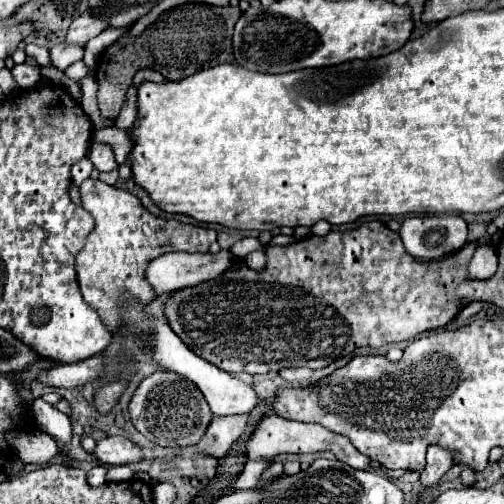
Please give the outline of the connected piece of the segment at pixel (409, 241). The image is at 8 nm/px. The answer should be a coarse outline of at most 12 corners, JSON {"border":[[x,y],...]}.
{"border":[[460,215],[408,217],[400,237],[424,261],[466,245]]}

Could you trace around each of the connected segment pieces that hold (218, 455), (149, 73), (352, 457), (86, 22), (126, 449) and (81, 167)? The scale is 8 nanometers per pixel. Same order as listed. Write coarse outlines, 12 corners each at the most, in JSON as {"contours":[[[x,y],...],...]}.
{"contours":[[[248,415],[212,417],[196,449],[222,459]],[[142,69],[134,75],[134,85],[142,81],[162,83],[164,77],[152,69]],[[264,415],[248,459],[332,451],[352,469],[370,459],[316,423]],[[92,13],[72,21],[66,43],[86,45],[108,25]],[[126,437],[96,441],[92,457],[102,465],[128,465],[142,451]],[[88,157],[71,167],[74,185],[90,177],[93,163]]]}

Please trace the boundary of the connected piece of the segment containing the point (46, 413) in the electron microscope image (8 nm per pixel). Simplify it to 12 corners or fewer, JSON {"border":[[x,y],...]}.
{"border":[[44,399],[34,401],[42,431],[70,444],[70,418]]}

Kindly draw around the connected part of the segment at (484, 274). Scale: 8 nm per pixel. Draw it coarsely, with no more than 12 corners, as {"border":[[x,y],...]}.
{"border":[[480,245],[470,261],[472,279],[490,279],[498,269],[492,245]]}

